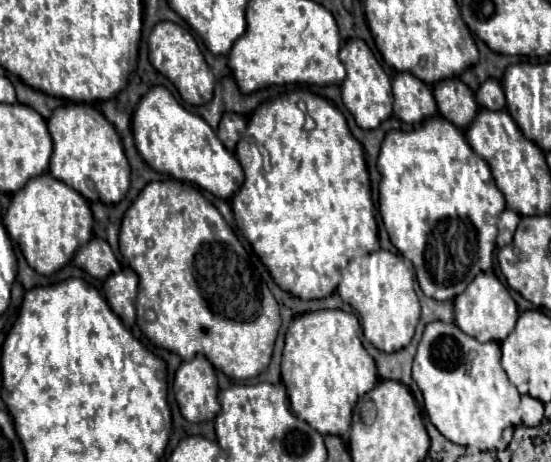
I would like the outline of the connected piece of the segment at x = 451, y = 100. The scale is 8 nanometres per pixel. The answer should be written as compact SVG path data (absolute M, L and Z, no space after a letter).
M448 78L444 82L438 82L434 84L432 92L438 104L438 114L442 118L448 118L448 122L452 122L460 130L466 130L472 124L478 106L474 94L460 78Z

